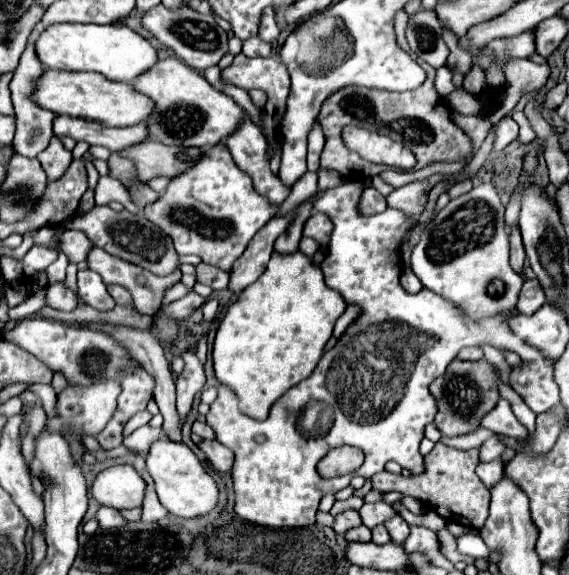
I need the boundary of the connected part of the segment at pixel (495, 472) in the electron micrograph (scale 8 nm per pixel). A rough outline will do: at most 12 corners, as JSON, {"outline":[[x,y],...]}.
{"outline":[[504,462],[478,464],[476,474],[490,489],[504,474]]}

